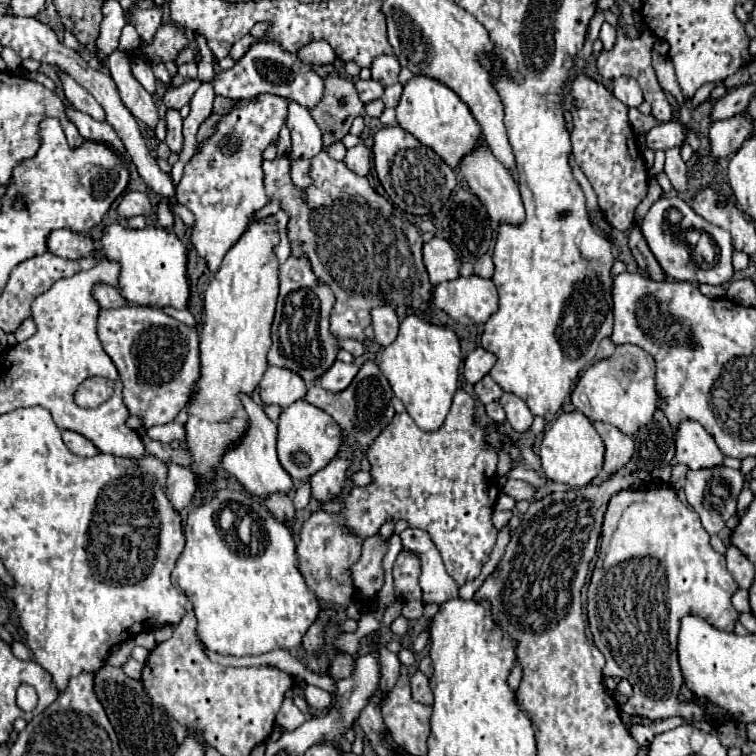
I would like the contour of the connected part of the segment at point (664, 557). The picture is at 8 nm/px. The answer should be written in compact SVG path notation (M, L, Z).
M668 484L648 490L620 490L610 498L602 528L602 548L588 586L588 622L598 650L606 660L614 660L632 684L634 692L622 710L626 708L626 714L648 720L672 716L696 722L708 720L700 704L680 700L678 692L684 676L678 664L678 632L682 616L688 614L706 620L722 632L734 630L738 612L732 606L732 594L738 590L738 584L730 576L724 556L710 546L710 534L702 528L698 514L684 506Z

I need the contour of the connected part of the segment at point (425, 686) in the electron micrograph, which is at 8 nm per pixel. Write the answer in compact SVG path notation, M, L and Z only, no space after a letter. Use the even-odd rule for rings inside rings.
M416 670L416 672L412 674L410 686L412 686L412 698L414 698L416 702L426 704L426 706L430 706L430 704L434 702L432 690L430 690L430 682L428 682L428 678L426 678L420 670Z

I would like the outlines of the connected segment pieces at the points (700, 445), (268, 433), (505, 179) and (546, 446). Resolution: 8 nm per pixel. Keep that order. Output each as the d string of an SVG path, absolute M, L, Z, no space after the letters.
M682 420L682 424L678 424L674 430L674 444L676 456L666 466L652 472L654 482L668 483L676 464L686 464L688 468L698 470L718 466L724 460L714 438L696 420Z
M240 396L242 404L250 416L250 428L246 430L244 438L240 440L238 446L230 448L224 458L222 458L222 468L234 476L246 492L250 492L252 496L258 498L266 498L270 494L292 494L294 490L294 482L290 478L290 474L282 468L282 464L278 462L276 456L276 424L264 414L262 406L258 406L250 396Z
M486 144L476 148L472 154L468 154L462 160L460 172L466 178L472 194L478 196L478 200L484 204L484 208L488 212L488 218L492 222L496 222L498 226L500 224L522 224L522 220L524 220L524 206L522 206L518 184L514 182L512 174L498 162L498 158L490 152L490 148Z
M578 410L562 412L552 422L552 426L544 432L540 444L540 458L542 458L542 470L546 478L570 486L586 486L592 478L596 478L602 472L604 442L594 430L594 424L582 412Z

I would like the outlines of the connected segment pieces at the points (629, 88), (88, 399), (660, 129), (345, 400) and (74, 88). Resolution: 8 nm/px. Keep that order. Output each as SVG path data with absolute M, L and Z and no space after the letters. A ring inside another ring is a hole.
M628 76L616 78L612 92L618 100L622 100L630 108L638 108L642 104L642 90L634 78L628 78Z
M102 376L86 378L74 394L74 402L82 408L96 408L98 404L104 404L114 392L114 382L106 380Z
M670 120L666 124L658 124L650 128L644 134L644 140L650 150L668 150L672 146L680 146L686 140L686 136L682 126L676 120Z
M364 362L364 366L360 368L360 372L356 374L356 378L352 380L352 384L342 390L342 392L330 392L318 384L312 384L308 388L306 394L306 402L322 408L324 412L328 412L330 416L334 416L334 420L342 426L344 434L350 434L356 438L356 442L360 444L360 450L368 450L370 444L376 440L376 436L382 432L382 428L386 428L386 424L390 424L390 420L394 418L394 406L392 406L392 388L388 384L388 380L384 378L382 370L378 368L376 362Z
M58 72L60 82L62 82L62 90L66 94L66 98L70 100L70 104L74 104L74 108L78 108L80 112L86 112L88 116L94 116L94 120L104 120L106 114L102 112L102 106L94 100L94 96L82 88L74 78L70 78L64 72Z

